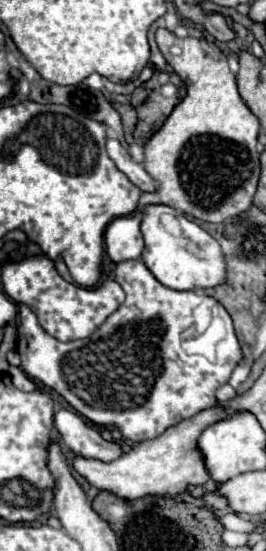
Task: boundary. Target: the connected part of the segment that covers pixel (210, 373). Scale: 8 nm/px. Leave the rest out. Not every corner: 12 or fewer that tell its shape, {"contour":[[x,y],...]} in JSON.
{"contour":[[118,262],[124,304],[58,342],[20,306],[32,380],[130,442],[218,406],[226,308]]}

